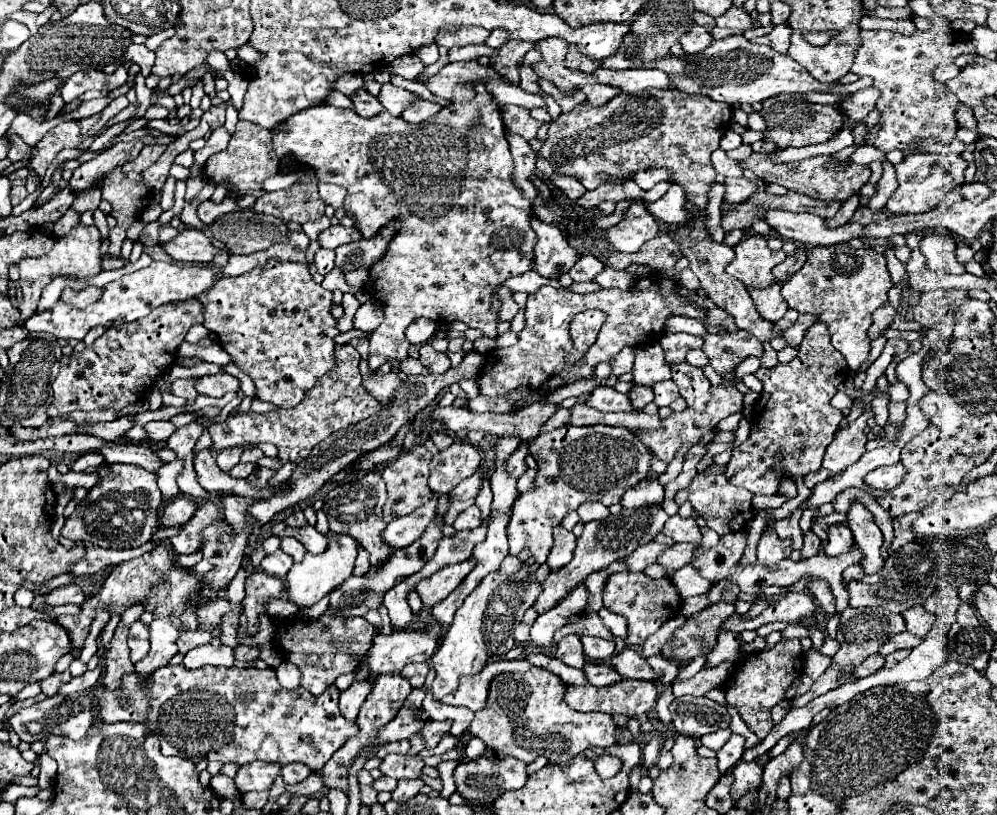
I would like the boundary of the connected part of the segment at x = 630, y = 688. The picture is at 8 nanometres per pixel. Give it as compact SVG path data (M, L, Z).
M624 679L614 687L566 687L566 703L576 711L602 711L640 715L646 713L658 699L658 689L652 681Z

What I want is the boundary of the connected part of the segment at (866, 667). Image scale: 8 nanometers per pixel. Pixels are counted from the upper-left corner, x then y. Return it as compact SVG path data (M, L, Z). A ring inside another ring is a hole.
M870 655L858 667L854 667L854 675L856 677L868 677L868 675L876 673L882 665L884 665L884 657L882 655Z

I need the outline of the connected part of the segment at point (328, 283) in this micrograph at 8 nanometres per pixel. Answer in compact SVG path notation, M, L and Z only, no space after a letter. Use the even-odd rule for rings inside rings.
M332 269L328 275L324 275L324 281L322 281L322 287L328 291L336 291L340 289L342 293L354 293L356 289L348 287L346 281L344 281L344 273L340 269Z

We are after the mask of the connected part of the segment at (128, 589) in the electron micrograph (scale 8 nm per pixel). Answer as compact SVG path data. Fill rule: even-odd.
M160 543L158 547L154 547L152 551L124 561L120 565L116 565L112 569L112 573L108 575L108 579L104 581L102 589L86 599L80 605L80 613L78 615L60 615L56 621L66 627L70 631L70 641L76 649L84 647L84 641L90 633L90 625L96 617L96 613L100 611L108 611L112 615L122 615L128 607L142 603L146 611L150 611L156 619L160 617L174 617L182 621L182 631L196 631L198 629L198 607L192 607L194 603L194 593L200 593L204 587L202 579L192 575L188 569L178 567L174 561L174 555L170 555L170 551L166 549L164 543Z

